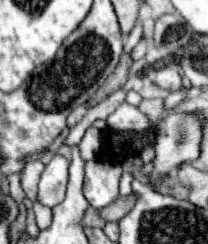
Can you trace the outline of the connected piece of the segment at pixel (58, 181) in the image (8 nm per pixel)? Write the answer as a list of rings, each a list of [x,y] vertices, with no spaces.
[[[55,154],[49,164],[45,166],[39,182],[39,202],[53,208],[57,206],[67,190],[67,170],[69,170],[69,160],[61,154]]]

